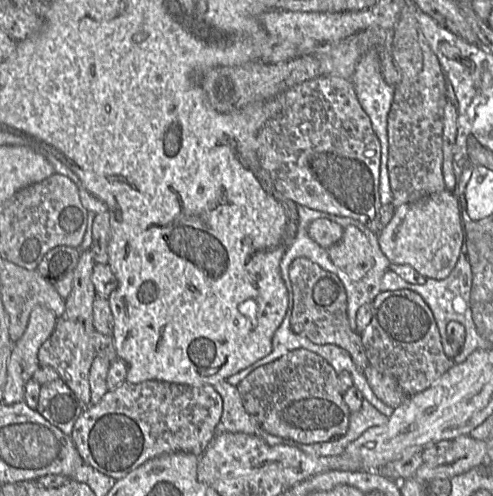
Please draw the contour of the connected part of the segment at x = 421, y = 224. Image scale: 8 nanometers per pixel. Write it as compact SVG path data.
M449 190L395 208L394 216L378 234L380 249L392 264L409 265L425 278L436 280L445 279L454 269L463 238L460 202Z

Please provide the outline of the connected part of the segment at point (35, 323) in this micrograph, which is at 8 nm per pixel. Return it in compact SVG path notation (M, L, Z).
M37 306L31 311L25 332L14 343L21 357L24 382L32 379L39 365L39 348L52 334L56 322L56 315L44 306Z

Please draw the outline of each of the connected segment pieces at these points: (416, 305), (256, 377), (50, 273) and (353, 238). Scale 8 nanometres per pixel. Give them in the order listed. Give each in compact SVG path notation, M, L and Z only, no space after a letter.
M408 289L381 291L372 302L372 319L360 333L369 364L395 379L409 396L434 384L454 364L441 343L434 315L423 298Z
M295 349L254 369L238 385L245 410L267 433L303 444L326 442L344 435L350 410L339 390L338 374L320 355Z
M60 245L49 250L39 262L36 270L52 284L67 274L73 274L80 257L80 250Z
M354 225L345 227L342 239L327 250L333 264L353 281L361 280L374 265L371 245Z

